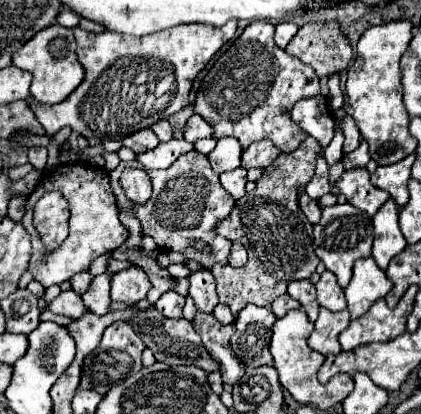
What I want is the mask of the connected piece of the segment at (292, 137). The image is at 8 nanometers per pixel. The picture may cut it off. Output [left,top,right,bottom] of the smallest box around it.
[195,22,319,152]

